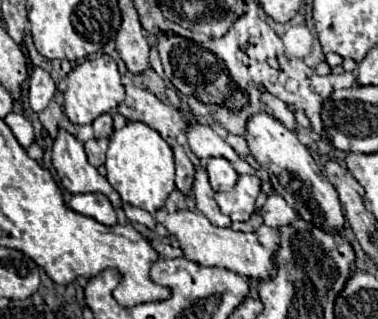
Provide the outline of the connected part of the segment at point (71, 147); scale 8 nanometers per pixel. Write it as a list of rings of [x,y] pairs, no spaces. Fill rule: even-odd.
[[[62,127],[58,129],[58,137],[52,147],[52,165],[62,187],[70,193],[104,193],[114,207],[122,207],[120,195],[112,189],[106,177],[100,177],[96,167],[88,163],[82,143]]]

